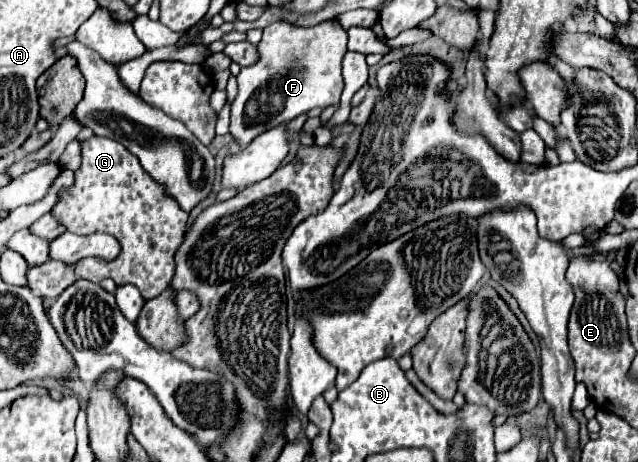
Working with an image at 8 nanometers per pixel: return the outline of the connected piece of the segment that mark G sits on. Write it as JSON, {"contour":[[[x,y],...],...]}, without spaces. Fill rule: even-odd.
{"contour":[[[89,137],[81,143],[81,157],[83,163],[75,171],[75,185],[69,193],[63,193],[51,213],[71,233],[113,235],[121,245],[121,253],[113,261],[101,257],[81,259],[75,265],[77,277],[93,283],[111,277],[117,287],[131,283],[141,291],[145,301],[161,295],[175,273],[175,253],[183,243],[189,215],[165,195],[163,187],[147,175],[139,159],[121,143],[105,137]]]}

